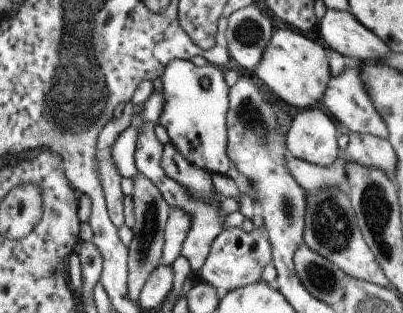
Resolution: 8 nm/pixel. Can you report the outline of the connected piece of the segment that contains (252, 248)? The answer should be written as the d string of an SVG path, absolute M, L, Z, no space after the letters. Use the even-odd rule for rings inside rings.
M264 227L250 231L240 229L228 229L224 233L220 233L220 237L216 237L212 253L204 265L204 269L198 273L198 281L210 283L220 291L220 297L228 297L228 293L236 291L236 289L244 289L252 283L262 281L262 273L266 269L266 265L274 263L274 247L272 241L268 239Z

